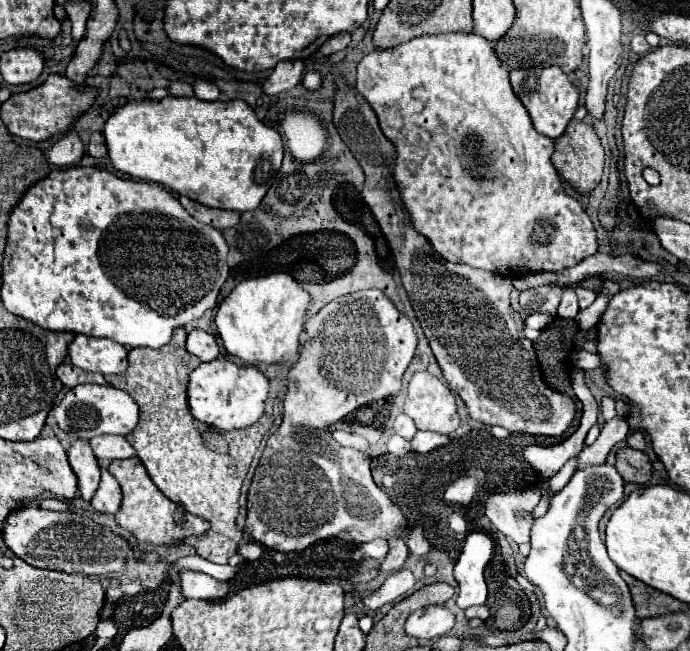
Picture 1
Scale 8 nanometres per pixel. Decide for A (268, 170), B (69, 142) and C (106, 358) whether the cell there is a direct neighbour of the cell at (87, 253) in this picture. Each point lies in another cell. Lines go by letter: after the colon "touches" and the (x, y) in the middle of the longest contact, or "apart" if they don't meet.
A: touches (158, 184)
B: touches (65, 167)
C: touches (103, 337)

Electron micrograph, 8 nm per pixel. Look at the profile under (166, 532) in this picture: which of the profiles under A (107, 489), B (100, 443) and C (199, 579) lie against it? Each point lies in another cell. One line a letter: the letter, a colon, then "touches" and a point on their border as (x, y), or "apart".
A: touches (119, 486)
B: touches (121, 459)
C: apart

